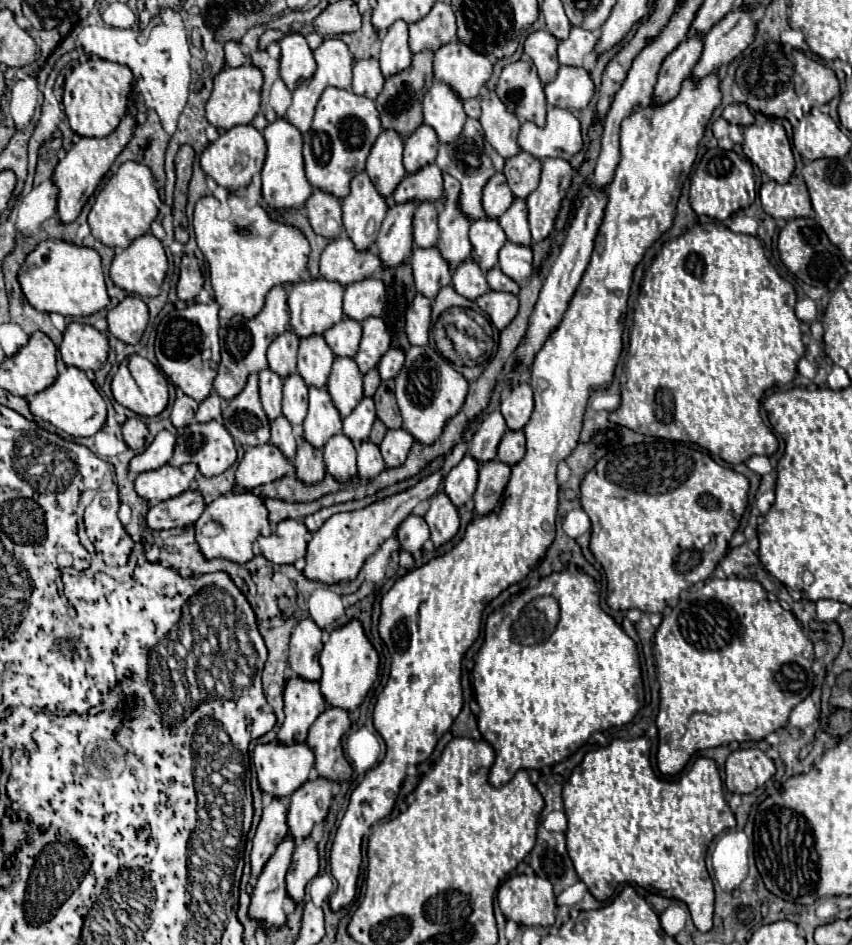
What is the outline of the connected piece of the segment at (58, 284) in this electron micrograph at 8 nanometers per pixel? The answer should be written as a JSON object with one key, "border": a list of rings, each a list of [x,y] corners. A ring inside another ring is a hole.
{"border":[[[40,241],[36,249],[28,253],[22,269],[18,271],[18,281],[28,303],[36,311],[44,313],[84,317],[108,307],[110,303],[102,275],[100,255],[90,247],[76,245],[70,241]]]}

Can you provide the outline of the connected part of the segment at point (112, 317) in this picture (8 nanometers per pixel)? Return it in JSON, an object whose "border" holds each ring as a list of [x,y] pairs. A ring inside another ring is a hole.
{"border":[[[126,295],[114,309],[108,311],[108,331],[130,345],[136,345],[148,323],[148,305],[136,297]]]}

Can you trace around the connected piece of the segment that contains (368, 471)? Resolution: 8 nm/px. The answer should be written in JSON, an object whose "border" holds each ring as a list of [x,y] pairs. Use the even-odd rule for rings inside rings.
{"border":[[[366,439],[362,441],[362,445],[356,447],[356,451],[358,451],[358,477],[362,481],[368,481],[384,471],[386,465],[382,461],[382,453],[376,443]]]}

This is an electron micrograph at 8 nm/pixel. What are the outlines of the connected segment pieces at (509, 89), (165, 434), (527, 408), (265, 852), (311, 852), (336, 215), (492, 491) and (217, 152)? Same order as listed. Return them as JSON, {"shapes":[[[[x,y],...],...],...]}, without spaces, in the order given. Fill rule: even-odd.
{"shapes":[[[[522,55],[518,61],[502,69],[496,93],[520,117],[520,121],[532,121],[540,127],[544,125],[548,101],[530,57]]],[[[162,429],[156,439],[146,447],[146,451],[142,451],[140,455],[136,455],[130,461],[130,471],[132,473],[144,473],[150,469],[158,469],[162,465],[166,465],[174,453],[174,445],[176,445],[176,431],[168,431]]],[[[520,381],[510,387],[508,393],[504,393],[500,411],[506,419],[508,429],[518,431],[524,429],[524,425],[530,419],[530,413],[534,409],[534,397],[532,397],[532,387],[526,381]]],[[[274,797],[274,801],[270,801],[270,805],[264,805],[264,815],[262,815],[260,825],[256,829],[254,845],[252,845],[252,853],[250,853],[252,877],[258,877],[260,875],[264,863],[274,853],[276,845],[288,833],[286,813],[288,813],[288,807],[286,807],[284,799],[278,801],[278,797]]],[[[304,837],[292,855],[292,865],[286,875],[286,885],[288,885],[288,895],[300,903],[304,899],[304,887],[306,883],[316,877],[320,869],[320,859],[318,859],[318,847],[316,841],[310,837]]],[[[314,189],[306,201],[306,209],[308,209],[310,225],[318,235],[332,237],[332,239],[338,237],[340,223],[342,223],[342,217],[340,217],[342,209],[336,197],[330,197],[330,193],[322,193],[322,189]]],[[[492,459],[480,465],[480,479],[474,493],[476,503],[474,509],[478,515],[490,513],[496,507],[508,479],[510,479],[510,467],[504,461]]],[[[234,125],[232,129],[224,131],[214,143],[210,143],[200,157],[200,165],[206,175],[210,175],[218,185],[238,191],[244,185],[250,185],[252,177],[260,173],[266,157],[266,143],[258,129],[252,125]]]]}

